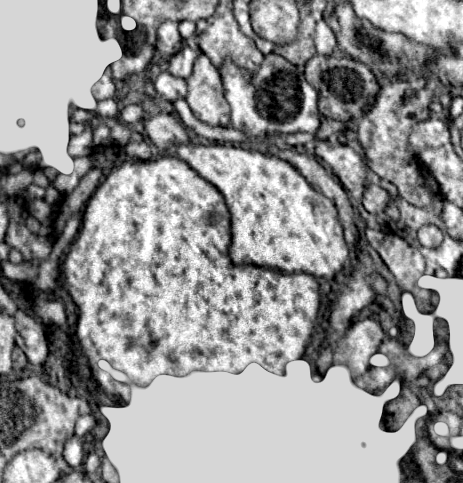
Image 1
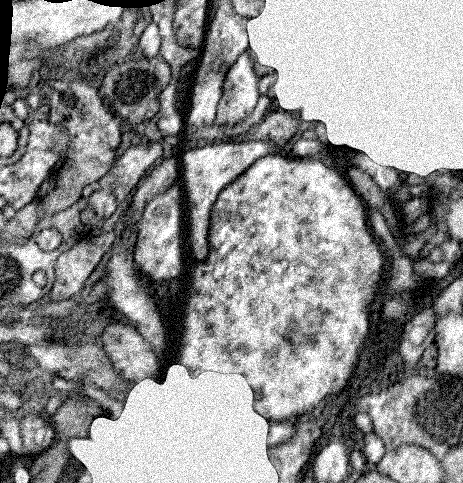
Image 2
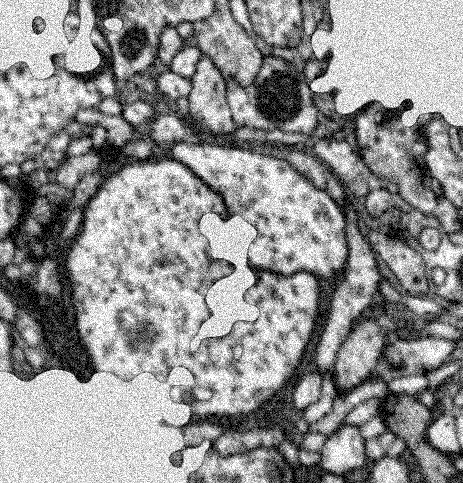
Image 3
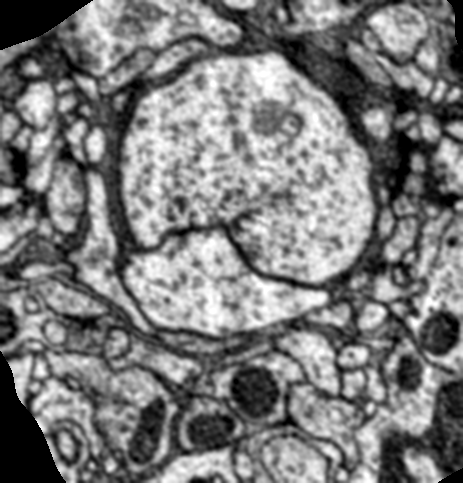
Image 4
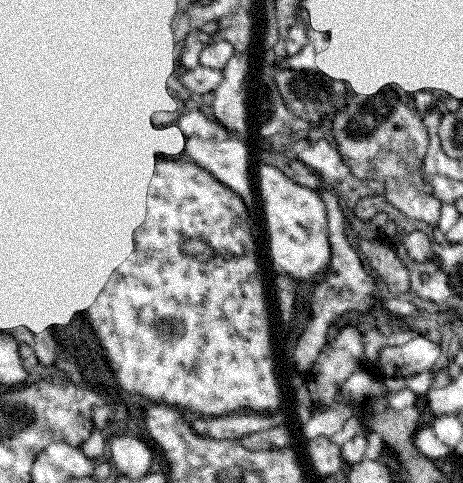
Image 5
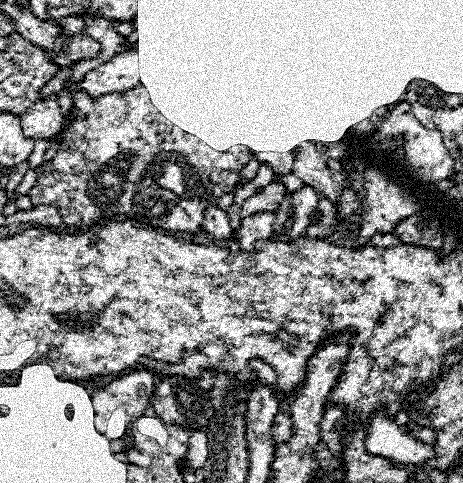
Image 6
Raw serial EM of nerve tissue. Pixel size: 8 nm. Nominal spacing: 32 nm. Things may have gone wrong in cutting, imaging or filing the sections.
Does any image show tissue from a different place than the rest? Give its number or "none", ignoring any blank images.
6

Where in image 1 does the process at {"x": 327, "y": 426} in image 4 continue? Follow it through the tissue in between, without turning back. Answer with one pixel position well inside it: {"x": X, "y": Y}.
{"x": 220, "y": 37}

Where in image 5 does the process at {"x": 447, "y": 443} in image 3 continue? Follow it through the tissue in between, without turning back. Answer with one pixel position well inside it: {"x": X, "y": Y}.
{"x": 426, "y": 439}

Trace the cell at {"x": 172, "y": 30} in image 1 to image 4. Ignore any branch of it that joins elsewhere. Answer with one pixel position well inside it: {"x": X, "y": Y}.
{"x": 374, "y": 388}

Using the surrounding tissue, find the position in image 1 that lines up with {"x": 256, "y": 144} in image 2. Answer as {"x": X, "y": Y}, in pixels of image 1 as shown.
{"x": 186, "y": 147}

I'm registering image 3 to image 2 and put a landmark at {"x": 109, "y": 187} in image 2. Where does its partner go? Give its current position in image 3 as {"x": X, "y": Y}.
{"x": 369, "y": 184}

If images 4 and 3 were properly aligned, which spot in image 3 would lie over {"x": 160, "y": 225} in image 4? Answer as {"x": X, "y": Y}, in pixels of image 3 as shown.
{"x": 288, "y": 289}

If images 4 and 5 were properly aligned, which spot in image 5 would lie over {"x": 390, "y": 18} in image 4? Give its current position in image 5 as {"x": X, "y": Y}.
{"x": 0, "y": 367}

